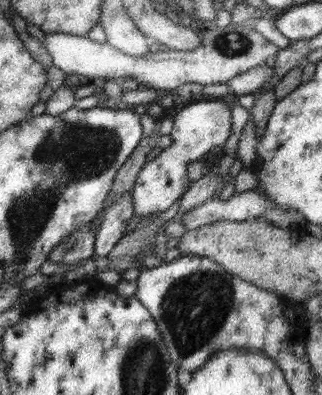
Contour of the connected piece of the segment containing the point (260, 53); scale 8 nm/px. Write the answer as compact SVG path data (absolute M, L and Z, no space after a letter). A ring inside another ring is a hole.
M231 23L226 27L217 26L212 30L203 29L201 34L202 43L194 51L158 50L155 53L146 53L144 57L130 57L107 42L99 43L87 36L80 37L62 32L45 33L42 43L52 56L53 64L62 69L65 74L82 75L98 83L132 77L148 88L160 91L176 89L182 84L192 82L203 86L226 83L242 72L264 66L266 59L274 57L281 50L247 24Z

